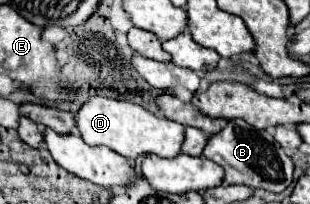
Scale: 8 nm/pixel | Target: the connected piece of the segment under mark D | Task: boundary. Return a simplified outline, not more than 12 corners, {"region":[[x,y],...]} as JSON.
{"region":[[94,95],[80,137],[128,159],[182,153],[184,125]]}

